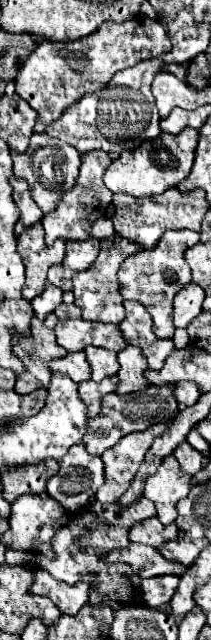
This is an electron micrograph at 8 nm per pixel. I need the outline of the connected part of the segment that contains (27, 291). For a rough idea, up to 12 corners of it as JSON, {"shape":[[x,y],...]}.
{"shape":[[38,223],[20,235],[26,265],[22,297],[44,291],[48,269],[64,259],[64,241],[44,243]]}

